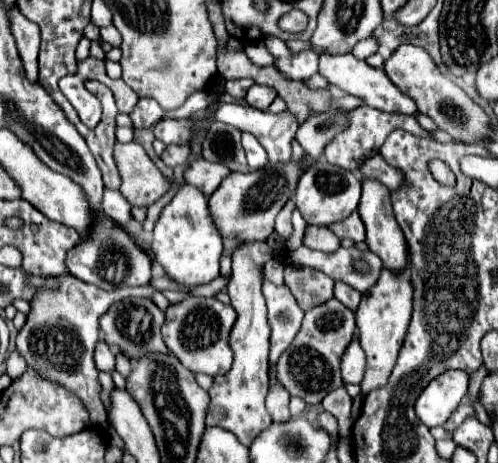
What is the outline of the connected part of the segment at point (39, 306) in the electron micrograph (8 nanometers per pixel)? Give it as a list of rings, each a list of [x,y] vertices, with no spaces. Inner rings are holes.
[[[60,274],[54,278],[58,280],[56,290],[40,286],[30,300],[30,314],[24,328],[18,332],[16,350],[26,358],[28,366],[44,374],[44,378],[52,378],[52,382],[60,382],[64,388],[78,394],[88,406],[92,426],[100,426],[102,430],[106,430],[108,420],[100,402],[100,382],[98,370],[94,366],[94,346],[100,332],[98,318],[104,314],[104,310],[108,310],[112,302],[128,296],[118,294],[120,290],[100,290],[98,286],[82,282],[72,274]]]

